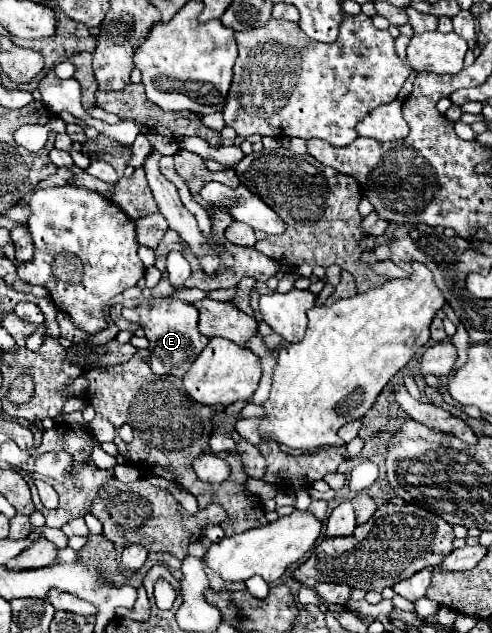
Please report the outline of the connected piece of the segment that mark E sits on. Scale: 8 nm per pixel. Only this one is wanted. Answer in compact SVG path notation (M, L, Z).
M173 295L159 297L159 299L143 299L137 307L123 309L123 317L127 321L137 323L145 331L147 339L151 341L149 343L151 369L157 375L183 377L185 371L189 369L189 365L199 357L199 353L209 343L209 339L205 335L201 335L197 329L197 319L199 319L197 307L189 301L175 299Z

